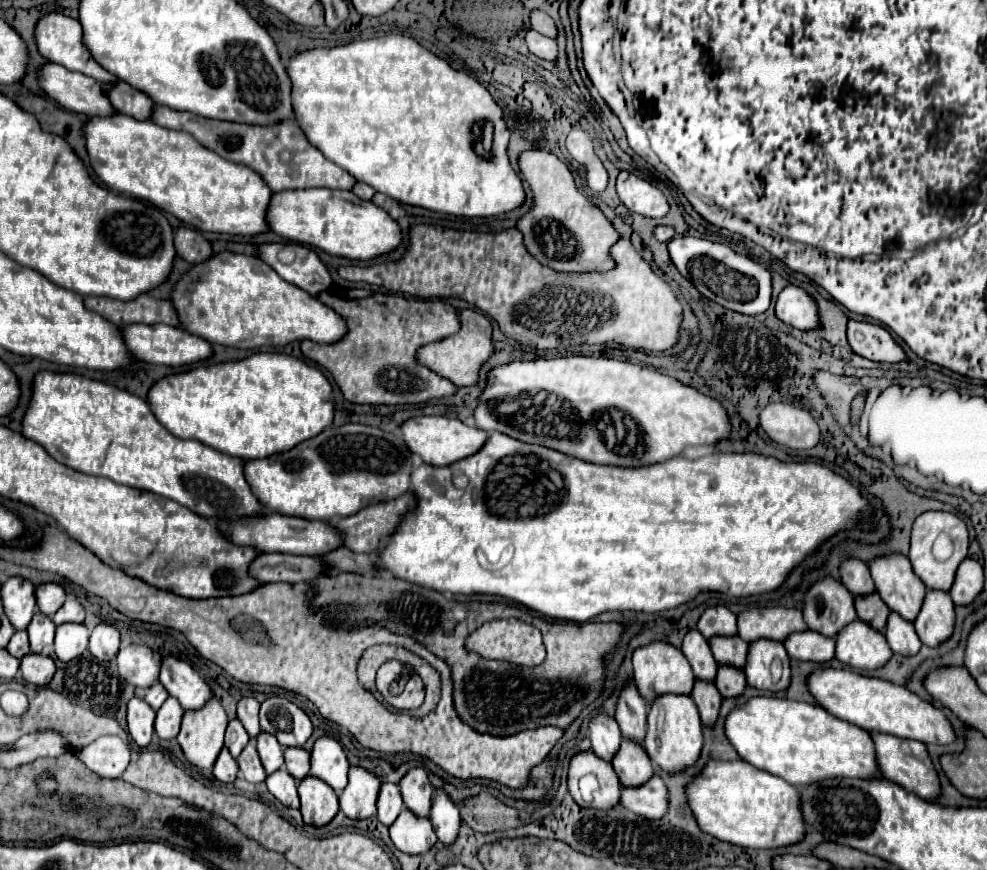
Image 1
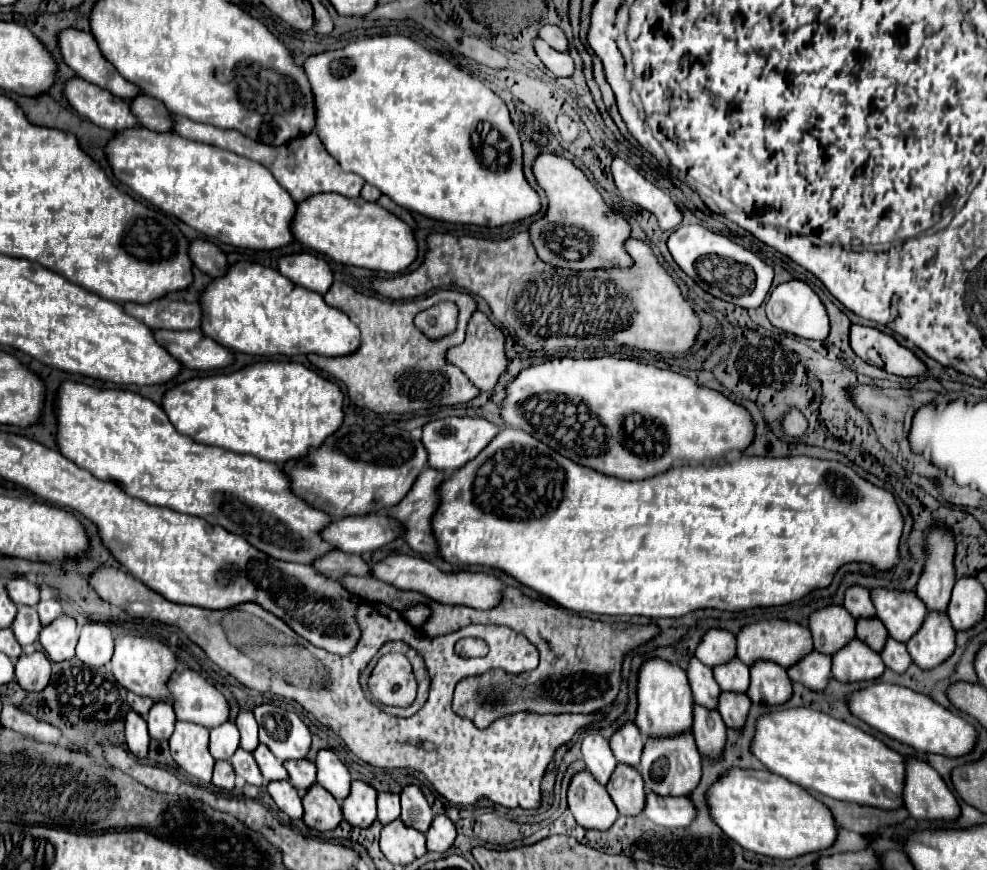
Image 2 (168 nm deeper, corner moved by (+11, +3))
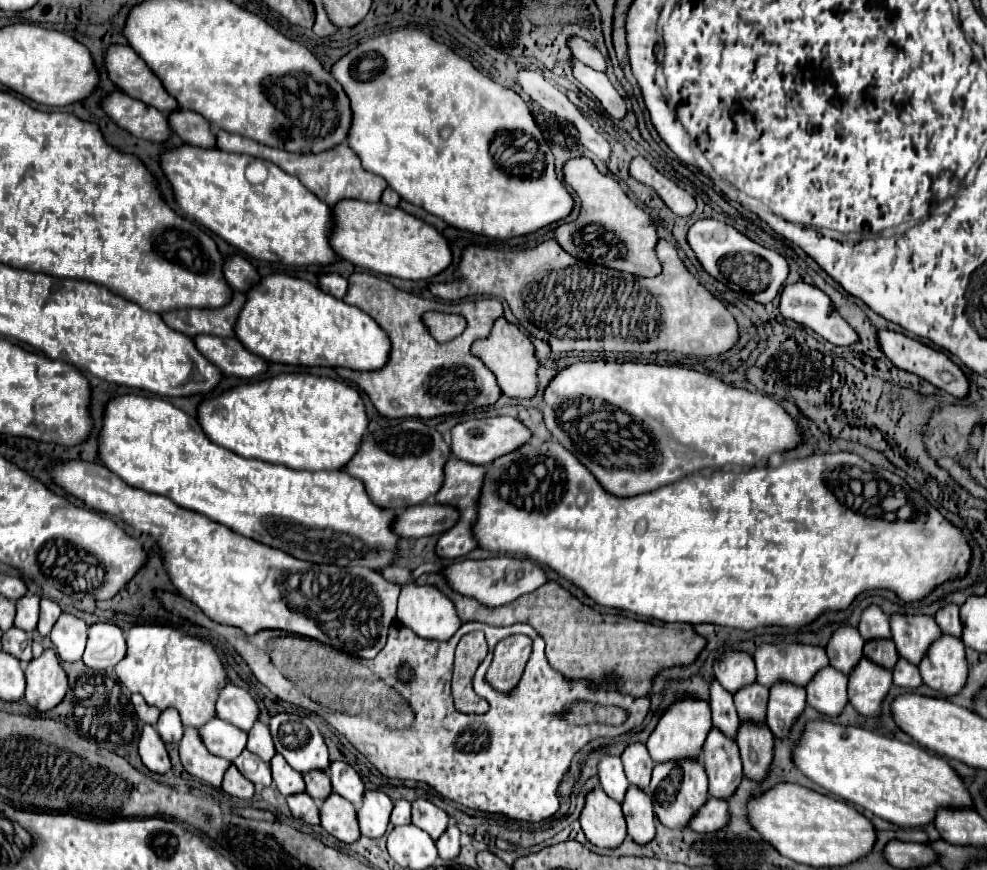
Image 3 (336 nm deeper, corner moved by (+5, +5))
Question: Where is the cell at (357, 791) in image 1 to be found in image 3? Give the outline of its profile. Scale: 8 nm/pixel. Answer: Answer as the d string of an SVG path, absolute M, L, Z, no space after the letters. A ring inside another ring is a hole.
M367 790L363 794L363 804L357 812L359 828L363 836L379 838L385 834L389 824L389 814L393 810L391 798L381 790Z

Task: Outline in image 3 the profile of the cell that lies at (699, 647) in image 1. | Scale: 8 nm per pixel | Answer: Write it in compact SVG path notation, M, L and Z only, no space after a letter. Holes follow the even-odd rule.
M713 680L709 686L709 706L713 714L713 726L723 730L727 736L735 738L735 730L739 726L739 716L733 704L731 694L717 682Z

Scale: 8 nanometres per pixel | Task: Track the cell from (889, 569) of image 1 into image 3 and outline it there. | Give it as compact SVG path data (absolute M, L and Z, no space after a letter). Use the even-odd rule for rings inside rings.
M891 614L891 638L899 656L919 664L919 658L927 652L929 644L939 638L941 630L933 616L927 614Z

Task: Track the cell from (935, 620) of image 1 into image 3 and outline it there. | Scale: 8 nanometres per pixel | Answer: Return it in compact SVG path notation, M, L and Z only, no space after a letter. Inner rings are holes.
M941 634L919 662L919 672L929 688L945 696L957 694L967 678L963 640L951 634Z

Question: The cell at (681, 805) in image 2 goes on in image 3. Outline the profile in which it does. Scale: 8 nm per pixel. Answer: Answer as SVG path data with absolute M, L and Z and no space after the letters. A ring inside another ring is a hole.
M709 796L707 802L689 820L689 828L695 832L713 832L723 828L727 824L727 818L729 818L727 802Z

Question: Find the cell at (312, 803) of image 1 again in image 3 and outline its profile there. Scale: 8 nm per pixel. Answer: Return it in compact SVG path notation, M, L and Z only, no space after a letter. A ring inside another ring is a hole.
M331 792L323 800L323 806L319 810L319 818L321 818L321 826L331 836L335 836L337 840L351 844L351 842L355 842L359 838L355 808L353 808L351 802L347 802L339 794Z

